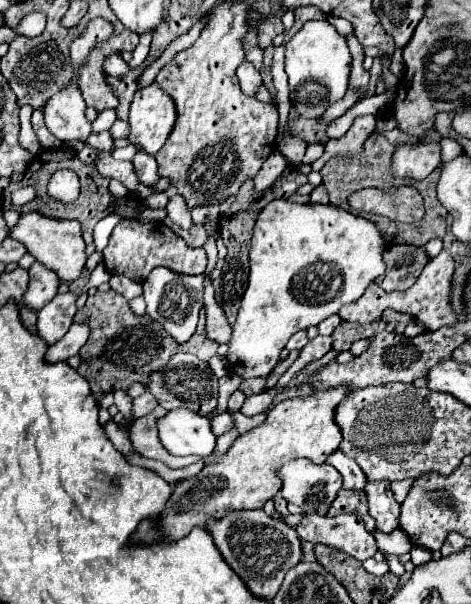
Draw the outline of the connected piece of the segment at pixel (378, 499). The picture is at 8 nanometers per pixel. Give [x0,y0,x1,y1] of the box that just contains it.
[365,482,401,532]

